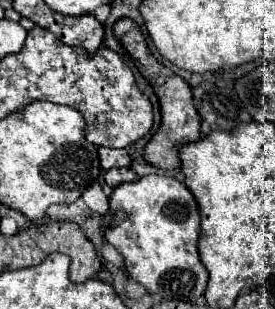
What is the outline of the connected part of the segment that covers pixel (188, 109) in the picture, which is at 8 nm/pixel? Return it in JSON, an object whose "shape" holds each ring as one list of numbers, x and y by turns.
{"shape":[[119,19,113,29,115,29,115,35,119,37,119,41,123,43,123,47,133,57,135,67,151,83,151,87,153,87,153,91,155,91,155,95,159,97,159,103,161,103,161,125,159,125,159,131,153,135,153,139,145,145,143,157,151,165,155,165,155,167,161,167,161,169,179,169,181,167,181,161,179,161,179,145,201,139,201,135,199,135,201,119,199,119,199,113,197,113,195,103,193,103,191,87,189,87,189,83,183,77,175,75,171,69,167,69,165,65,161,65,149,53,147,43,143,39,143,33,141,33,141,29,139,29,139,25,135,21,131,21,131,19]]}

